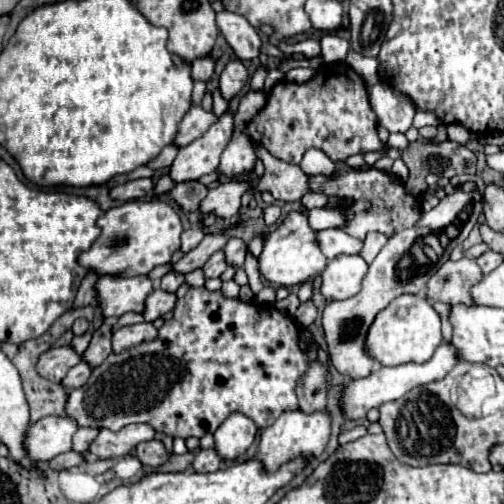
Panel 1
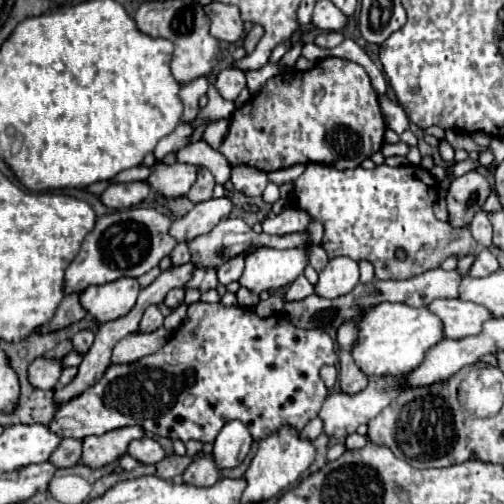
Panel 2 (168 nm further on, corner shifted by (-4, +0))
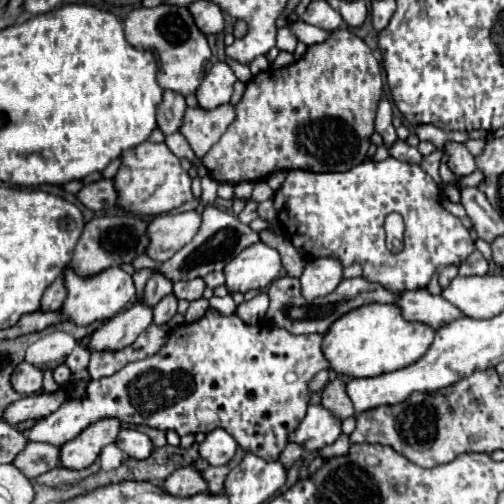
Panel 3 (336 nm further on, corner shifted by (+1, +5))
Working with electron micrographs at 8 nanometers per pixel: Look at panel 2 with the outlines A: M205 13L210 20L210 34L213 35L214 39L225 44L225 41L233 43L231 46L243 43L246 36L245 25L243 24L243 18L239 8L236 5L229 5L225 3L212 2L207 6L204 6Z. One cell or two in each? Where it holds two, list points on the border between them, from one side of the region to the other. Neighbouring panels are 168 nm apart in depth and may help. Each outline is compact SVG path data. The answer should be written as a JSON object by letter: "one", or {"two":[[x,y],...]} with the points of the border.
{"A":"one"}

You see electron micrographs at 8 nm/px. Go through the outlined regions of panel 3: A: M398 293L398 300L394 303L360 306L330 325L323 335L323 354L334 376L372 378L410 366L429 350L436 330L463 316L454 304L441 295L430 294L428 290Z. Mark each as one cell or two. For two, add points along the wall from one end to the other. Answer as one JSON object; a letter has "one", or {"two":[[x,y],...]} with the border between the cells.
{"A":{"two":[[392,304],[399,308],[401,314],[408,321],[422,321],[435,330]]}}

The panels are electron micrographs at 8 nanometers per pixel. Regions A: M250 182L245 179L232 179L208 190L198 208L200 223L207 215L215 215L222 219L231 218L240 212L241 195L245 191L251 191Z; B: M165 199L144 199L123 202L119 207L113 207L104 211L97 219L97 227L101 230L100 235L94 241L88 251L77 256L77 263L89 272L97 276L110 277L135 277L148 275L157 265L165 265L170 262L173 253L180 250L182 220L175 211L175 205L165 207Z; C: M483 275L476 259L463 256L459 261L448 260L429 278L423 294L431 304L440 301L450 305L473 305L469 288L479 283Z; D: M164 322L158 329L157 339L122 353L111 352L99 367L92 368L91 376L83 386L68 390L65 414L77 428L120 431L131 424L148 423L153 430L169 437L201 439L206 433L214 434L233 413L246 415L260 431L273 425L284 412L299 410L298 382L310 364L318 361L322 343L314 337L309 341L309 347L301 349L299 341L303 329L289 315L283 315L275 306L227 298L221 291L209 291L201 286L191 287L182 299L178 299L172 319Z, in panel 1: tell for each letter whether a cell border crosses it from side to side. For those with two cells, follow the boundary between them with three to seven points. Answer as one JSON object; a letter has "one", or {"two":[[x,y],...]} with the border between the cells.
{"A":"one","B":"one","C":"one","D":"one"}

